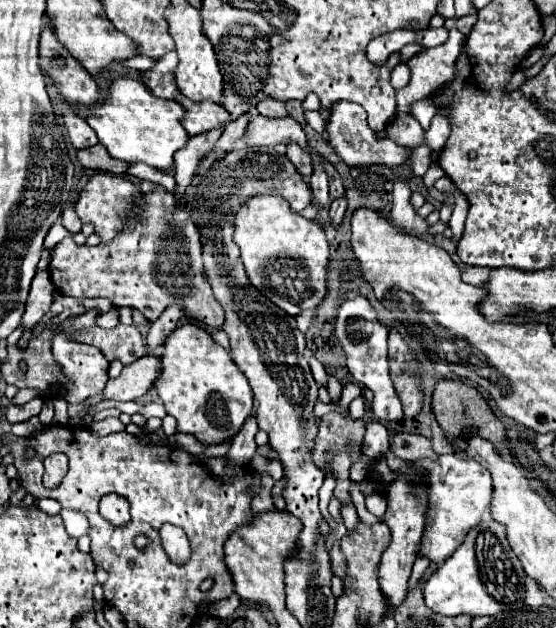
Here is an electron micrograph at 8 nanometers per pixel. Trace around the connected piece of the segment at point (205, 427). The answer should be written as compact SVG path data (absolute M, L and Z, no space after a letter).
M194 323L176 327L162 347L162 371L154 387L168 415L178 421L178 431L190 433L204 443L218 443L236 435L246 417L252 415L254 401L246 377L234 367L230 353Z

